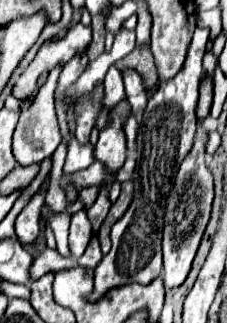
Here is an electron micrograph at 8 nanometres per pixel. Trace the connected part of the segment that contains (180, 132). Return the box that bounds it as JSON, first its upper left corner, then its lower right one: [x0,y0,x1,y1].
[90,28,210,300]

